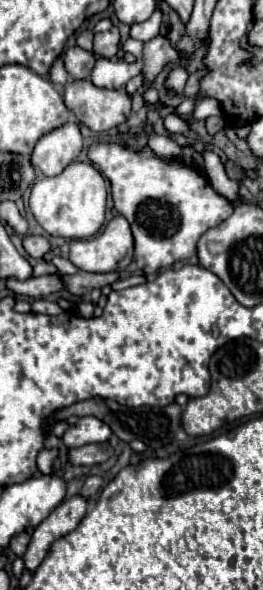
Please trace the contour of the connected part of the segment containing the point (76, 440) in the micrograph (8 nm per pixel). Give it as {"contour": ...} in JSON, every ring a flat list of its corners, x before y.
{"contour":[[84,416,64,432,62,442,68,448,78,448,78,446,84,446,84,444,108,442,110,436,112,436,112,432,102,420,96,420,94,416]]}

